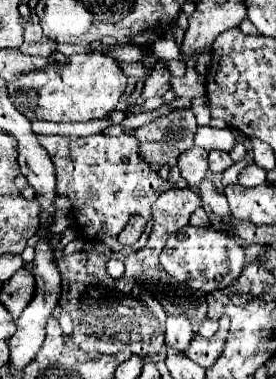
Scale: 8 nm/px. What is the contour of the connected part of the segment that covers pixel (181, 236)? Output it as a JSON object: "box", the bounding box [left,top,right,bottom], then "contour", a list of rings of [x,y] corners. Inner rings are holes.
{"box":[160,227,246,293],"contour":[[[182,227],[168,237],[166,247],[160,253],[160,265],[176,279],[192,289],[210,293],[214,289],[224,289],[232,283],[244,269],[244,247],[246,241],[240,237],[230,237],[206,227]]]}

